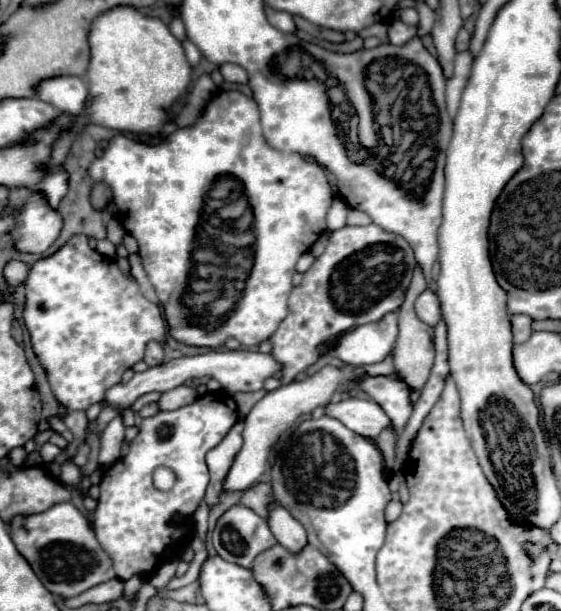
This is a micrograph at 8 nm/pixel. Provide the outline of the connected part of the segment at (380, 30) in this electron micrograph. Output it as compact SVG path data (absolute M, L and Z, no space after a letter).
M375 23L373 26L360 31L358 34L358 36L363 39L373 35L380 38L383 37L383 42L388 42L387 25L383 23Z

